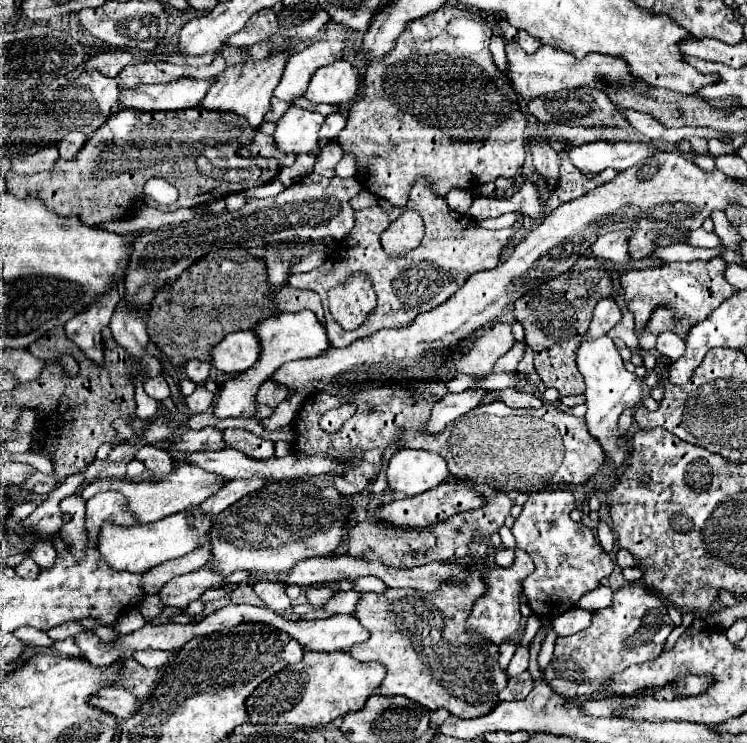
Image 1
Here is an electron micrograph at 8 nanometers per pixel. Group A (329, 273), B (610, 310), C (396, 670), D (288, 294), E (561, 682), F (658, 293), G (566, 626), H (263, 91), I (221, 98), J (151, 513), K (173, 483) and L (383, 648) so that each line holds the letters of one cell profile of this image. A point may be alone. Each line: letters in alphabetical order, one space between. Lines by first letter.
A
B
C L
D
E
F
G
H I
J K

